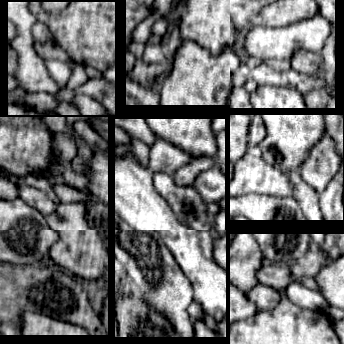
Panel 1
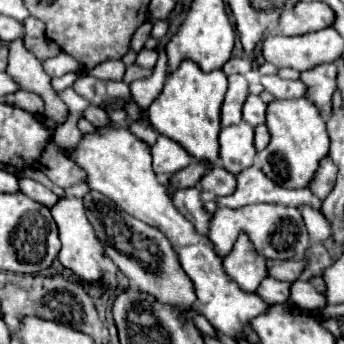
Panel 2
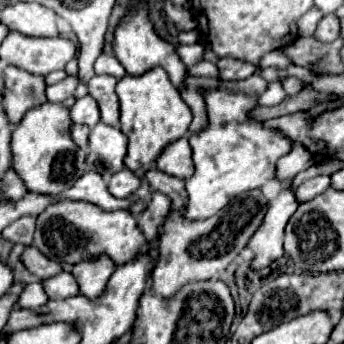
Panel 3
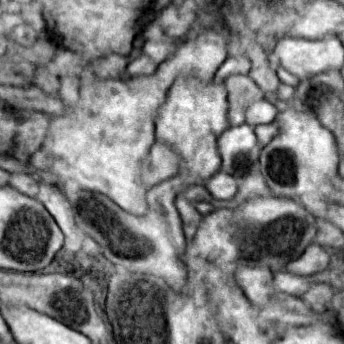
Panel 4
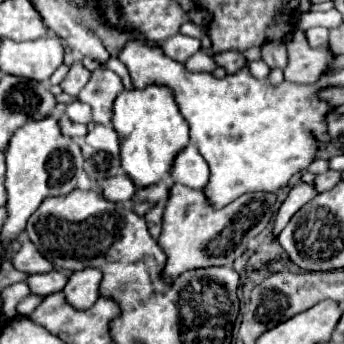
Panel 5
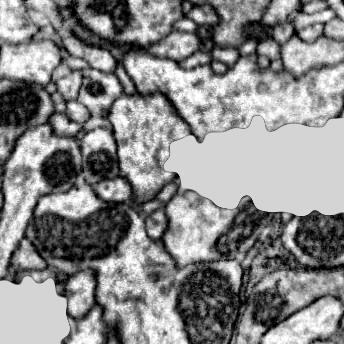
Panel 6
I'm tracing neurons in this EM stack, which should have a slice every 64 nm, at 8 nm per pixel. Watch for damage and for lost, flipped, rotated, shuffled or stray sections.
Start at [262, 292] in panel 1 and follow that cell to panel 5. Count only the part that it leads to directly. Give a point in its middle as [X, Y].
[52, 282]

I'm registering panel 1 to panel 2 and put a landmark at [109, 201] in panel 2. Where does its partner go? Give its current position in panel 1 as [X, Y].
[102, 203]

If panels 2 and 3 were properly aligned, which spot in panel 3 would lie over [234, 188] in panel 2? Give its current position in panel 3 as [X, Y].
[109, 188]

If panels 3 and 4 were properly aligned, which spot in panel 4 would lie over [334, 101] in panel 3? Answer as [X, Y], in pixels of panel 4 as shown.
[9, 101]

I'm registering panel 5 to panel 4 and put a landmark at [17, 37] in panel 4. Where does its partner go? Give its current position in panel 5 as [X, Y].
[326, 37]

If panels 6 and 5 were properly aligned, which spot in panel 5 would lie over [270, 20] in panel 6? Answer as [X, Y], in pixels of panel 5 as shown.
[270, 20]

